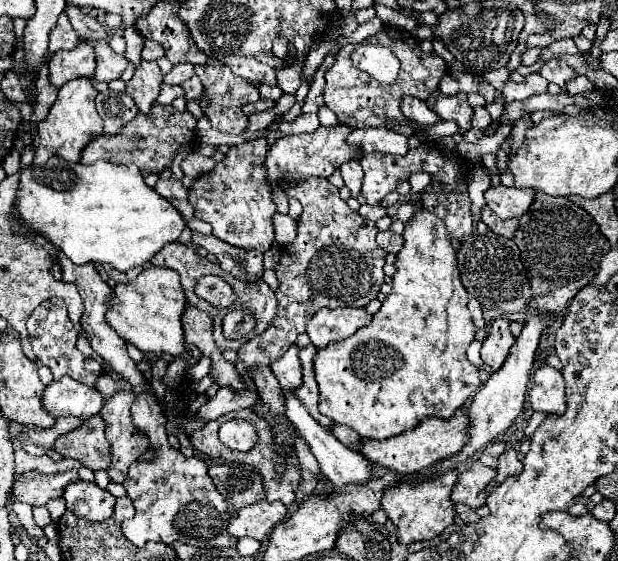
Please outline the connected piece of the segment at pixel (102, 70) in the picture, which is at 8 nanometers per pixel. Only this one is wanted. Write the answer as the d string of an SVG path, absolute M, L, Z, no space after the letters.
M102 43L100 45L92 45L94 51L96 51L96 73L94 73L94 79L96 81L102 81L102 83L110 83L114 79L118 79L122 75L122 71L126 69L128 61L124 55L118 55L110 49L108 43Z

